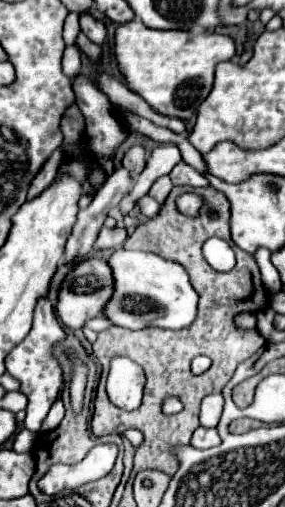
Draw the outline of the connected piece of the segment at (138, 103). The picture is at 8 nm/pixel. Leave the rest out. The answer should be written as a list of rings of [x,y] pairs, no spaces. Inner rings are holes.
[[[100,71],[98,73],[98,85],[100,89],[108,95],[108,99],[118,105],[120,109],[124,111],[130,111],[130,113],[136,113],[140,117],[146,117],[150,119],[154,125],[160,125],[160,127],[168,127],[172,129],[174,133],[184,133],[186,127],[180,119],[172,119],[172,117],[162,117],[160,113],[152,111],[144,99],[140,99],[134,91],[130,91],[126,85],[122,85],[118,79],[114,79],[112,75]]]

